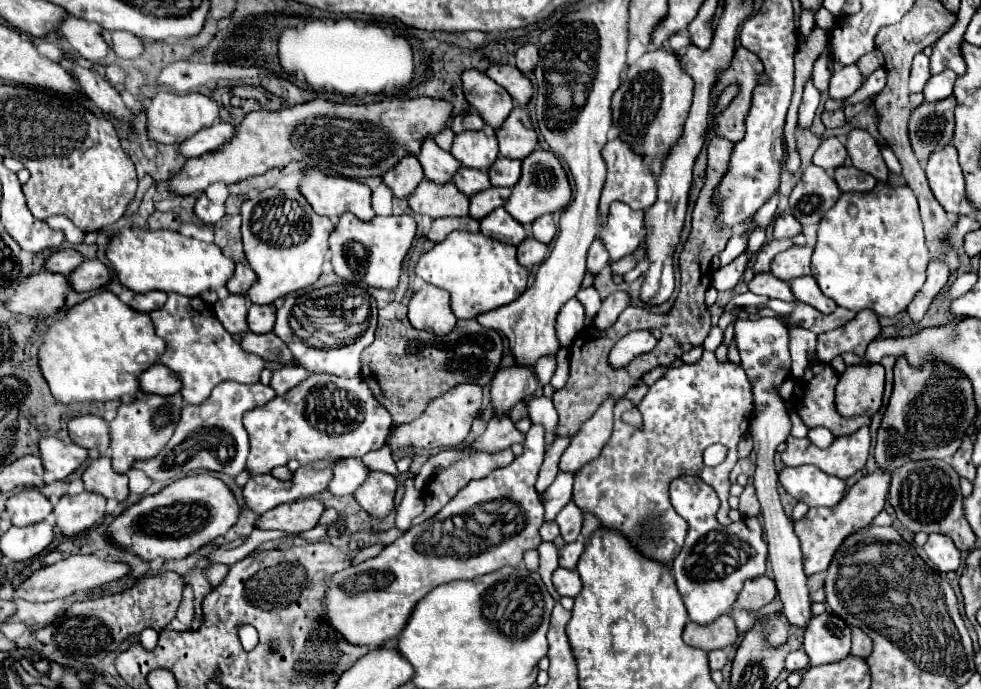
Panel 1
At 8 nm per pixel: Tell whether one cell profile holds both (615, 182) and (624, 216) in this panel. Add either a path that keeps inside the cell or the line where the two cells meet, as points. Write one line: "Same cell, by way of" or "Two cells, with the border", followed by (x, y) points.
Two cells, with the border (599, 230), (605, 227), (610, 205), (614, 201), (621, 201), (622, 203), (627, 203), (632, 209), (645, 211)

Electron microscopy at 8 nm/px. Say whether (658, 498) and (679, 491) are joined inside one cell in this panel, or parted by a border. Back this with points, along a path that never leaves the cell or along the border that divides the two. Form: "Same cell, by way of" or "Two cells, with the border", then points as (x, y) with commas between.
Two cells, with the border (685, 519), (678, 515), (672, 507), (669, 496), (670, 483), (674, 479), (683, 476), (696, 476), (706, 483)

